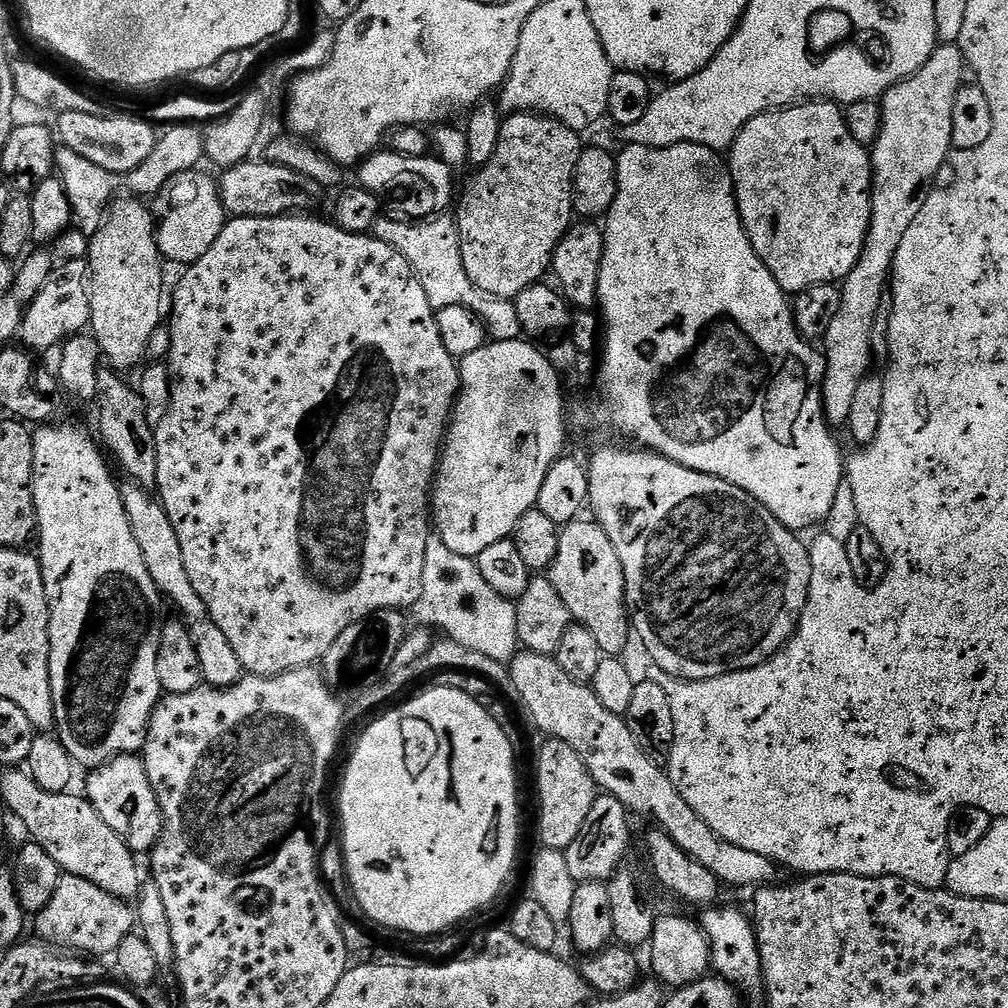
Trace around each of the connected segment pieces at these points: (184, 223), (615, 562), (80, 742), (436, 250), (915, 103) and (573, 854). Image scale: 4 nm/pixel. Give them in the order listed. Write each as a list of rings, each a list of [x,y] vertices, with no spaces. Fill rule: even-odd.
[[[195,168],[176,174],[154,200],[156,245],[165,261],[176,262],[179,266],[190,265],[202,258],[217,241],[228,221],[217,179],[200,171]]]
[[[584,519],[571,520],[561,527],[558,552],[546,575],[554,590],[562,594],[562,602],[566,602],[573,621],[586,626],[586,630],[598,638],[598,646],[602,646],[605,656],[619,657],[620,651],[628,644],[628,632],[630,636],[630,613],[624,599],[622,562],[606,530],[602,530],[595,519]]]
[[[52,422],[47,426],[37,427],[32,437],[32,445],[34,446],[32,493],[36,507],[38,544],[40,540],[38,559],[46,586],[46,598],[48,599],[48,637],[50,638],[48,665],[50,666],[50,690],[54,694],[54,718],[56,719],[54,732],[62,742],[62,746],[66,746],[66,750],[72,755],[73,761],[79,767],[81,764],[84,770],[91,770],[115,756],[139,753],[144,747],[148,723],[156,708],[156,703],[162,695],[160,679],[158,678],[158,650],[160,649],[160,633],[162,631],[162,619],[160,620],[162,597],[158,586],[154,586],[154,578],[150,578],[150,570],[146,570],[146,562],[142,559],[142,550],[138,550],[138,541],[134,538],[134,530],[130,530],[130,518],[126,518],[126,510],[122,506],[120,484],[118,480],[112,477],[113,469],[110,467],[101,445],[95,439],[92,441],[84,428],[75,428],[72,424],[56,423]]]
[[[438,214],[420,221],[398,220],[386,216],[377,217],[372,234],[394,246],[410,262],[432,308],[439,310],[450,305],[464,305],[479,314],[484,329],[492,340],[521,339],[522,329],[515,303],[498,298],[494,294],[486,294],[471,282],[462,263],[460,235],[451,215]]]
[[[940,44],[936,51],[932,53],[932,57],[926,62],[926,66],[919,68],[913,76],[908,76],[900,84],[895,84],[891,90],[884,93],[880,100],[880,133],[875,144],[870,149],[870,155],[872,157],[872,213],[870,214],[870,230],[866,234],[866,242],[862,246],[860,260],[854,266],[854,270],[850,270],[850,274],[842,282],[842,287],[840,288],[842,306],[838,306],[838,314],[834,314],[834,322],[830,322],[830,330],[826,330],[822,341],[822,355],[826,361],[824,365],[824,416],[828,420],[829,425],[847,425],[848,419],[850,418],[850,406],[854,402],[854,389],[858,386],[858,382],[862,382],[864,376],[869,375],[871,368],[868,367],[871,366],[872,360],[874,361],[874,353],[872,351],[872,327],[874,326],[874,318],[878,315],[878,306],[882,306],[882,298],[889,291],[892,264],[896,261],[898,246],[902,246],[902,237],[906,235],[906,230],[910,230],[914,218],[918,218],[918,210],[922,210],[929,191],[933,187],[932,179],[939,174],[940,167],[943,164],[945,167],[946,161],[953,151],[952,119],[954,118],[954,94],[958,94],[958,90],[960,89],[961,73],[964,66],[964,55],[960,53],[960,49],[956,44]]]
[[[607,794],[597,795],[594,806],[590,806],[590,815],[586,818],[578,838],[563,849],[567,869],[577,882],[585,880],[603,880],[605,882],[616,875],[620,864],[628,856],[628,847],[632,844],[632,832],[628,829],[630,813],[618,798]]]

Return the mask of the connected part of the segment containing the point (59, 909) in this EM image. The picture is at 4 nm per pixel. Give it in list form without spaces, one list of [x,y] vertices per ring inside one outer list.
[[[67,874],[61,875],[58,890],[54,890],[54,898],[50,898],[44,909],[35,913],[34,920],[35,935],[43,943],[59,946],[61,949],[73,948],[76,952],[89,952],[92,956],[115,953],[122,940],[136,928],[136,914],[129,901],[119,900],[114,894],[110,894],[102,886],[94,886],[94,882],[88,882],[86,878]]]

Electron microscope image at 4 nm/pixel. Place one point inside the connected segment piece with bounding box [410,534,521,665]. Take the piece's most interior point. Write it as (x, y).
(455, 597)

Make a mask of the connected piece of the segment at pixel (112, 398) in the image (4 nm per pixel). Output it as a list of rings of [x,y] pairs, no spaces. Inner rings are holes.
[[[101,366],[98,370],[98,390],[94,407],[96,407],[96,420],[100,423],[99,439],[114,464],[116,459],[115,467],[117,469],[120,467],[127,479],[152,490],[155,489],[158,474],[154,425],[146,418],[139,391],[133,385],[131,388],[124,380],[127,379],[111,367]]]

